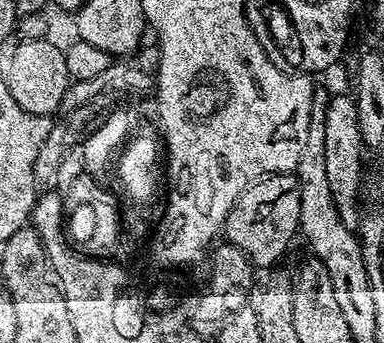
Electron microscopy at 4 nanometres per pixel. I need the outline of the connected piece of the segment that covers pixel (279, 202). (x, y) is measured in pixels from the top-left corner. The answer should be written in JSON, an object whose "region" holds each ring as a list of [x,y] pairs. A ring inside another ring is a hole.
{"region":[[[272,174],[250,184],[239,193],[221,229],[226,243],[239,248],[256,269],[271,268],[287,252],[294,236],[300,235],[301,190],[295,174]]]}

